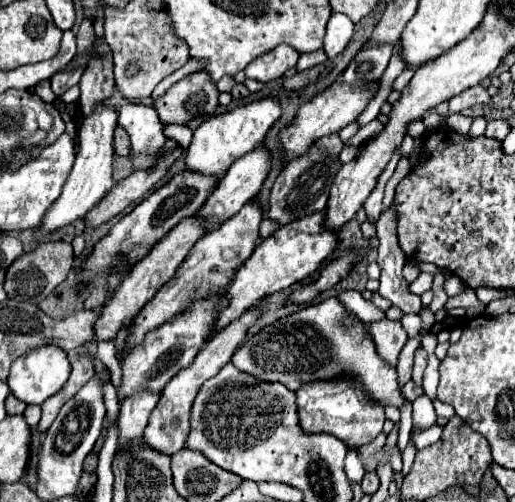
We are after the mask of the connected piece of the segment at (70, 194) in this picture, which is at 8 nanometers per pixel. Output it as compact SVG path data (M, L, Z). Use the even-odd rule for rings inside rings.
M97 106L95 112L85 118L81 122L79 128L79 154L75 160L75 166L67 178L67 182L63 184L63 192L61 196L55 200L55 204L51 204L51 210L47 210L47 214L43 216L43 222L39 224L37 230L37 238L45 238L51 232L73 224L75 220L81 220L87 216L89 210L93 210L103 198L105 194L115 186L113 178L111 178L111 164L113 164L113 130L117 126L117 112L111 106Z

